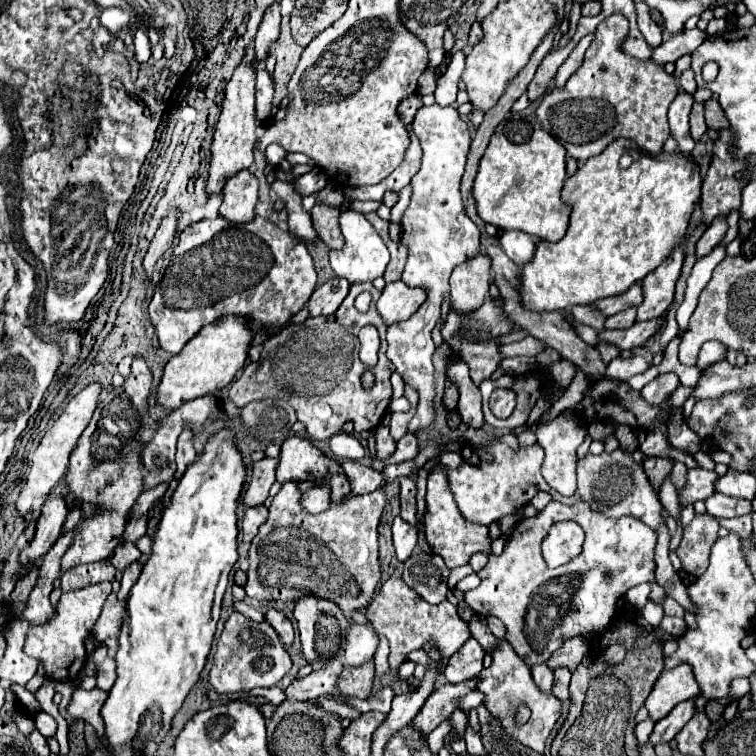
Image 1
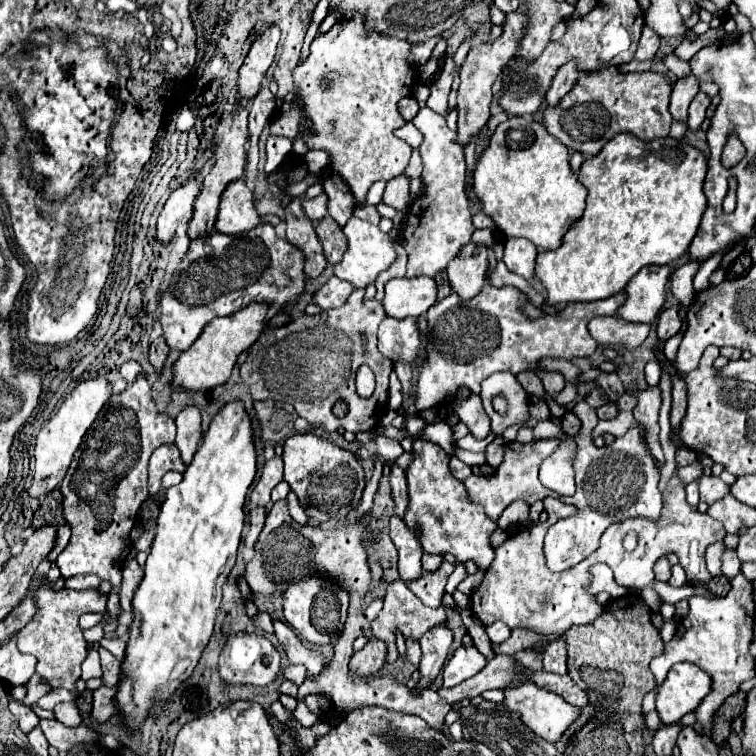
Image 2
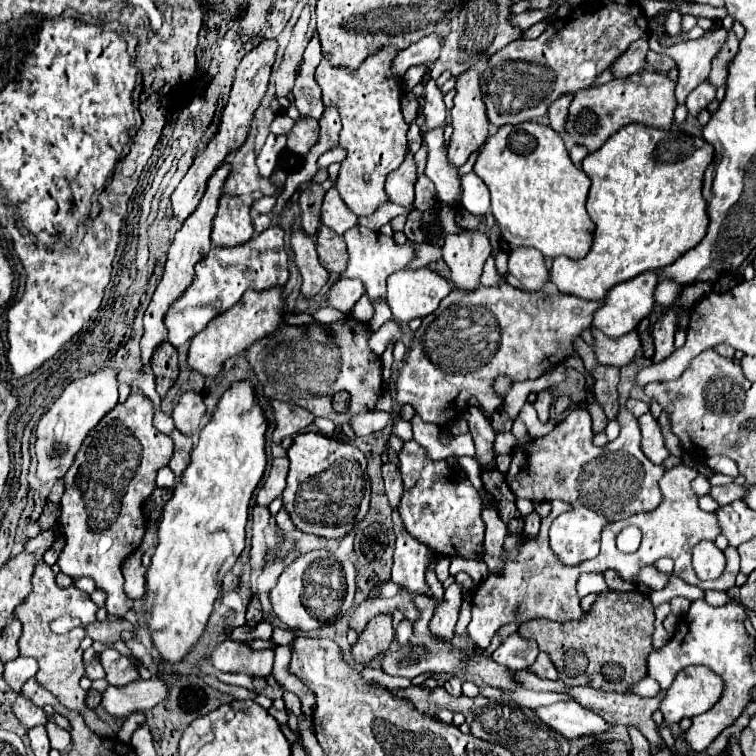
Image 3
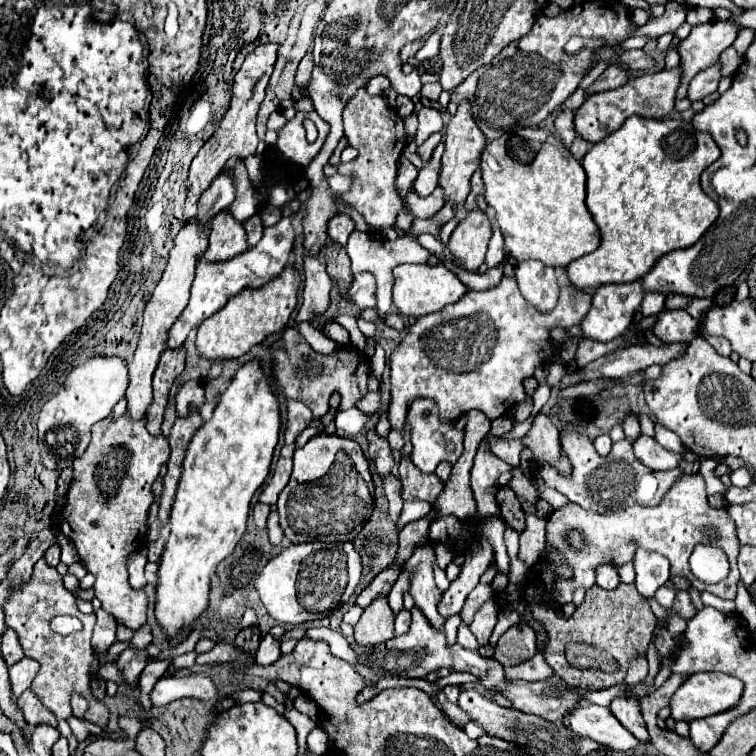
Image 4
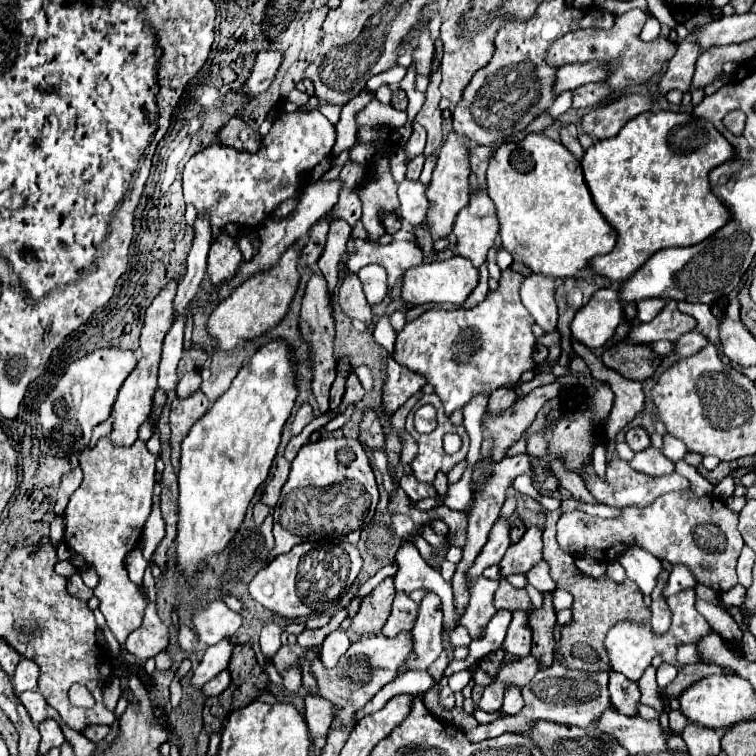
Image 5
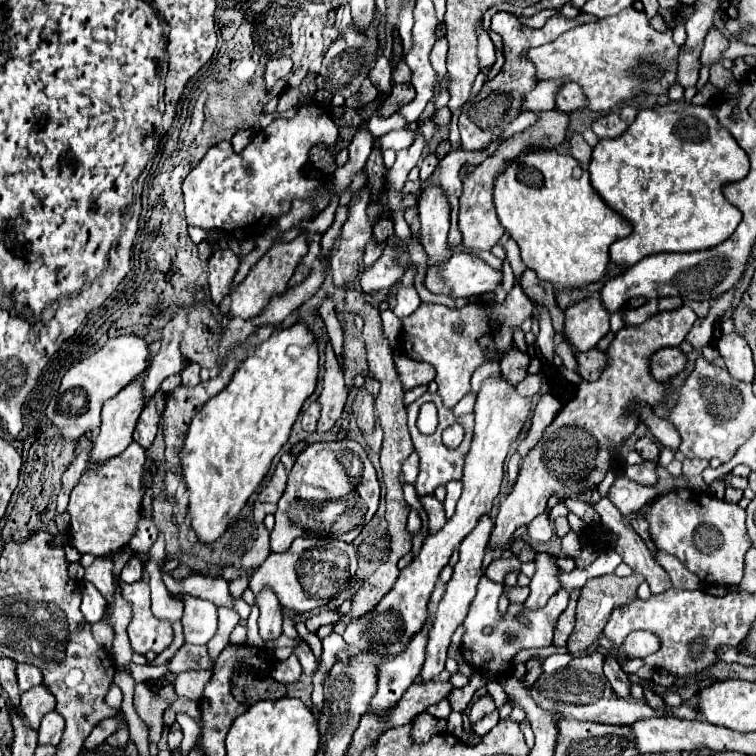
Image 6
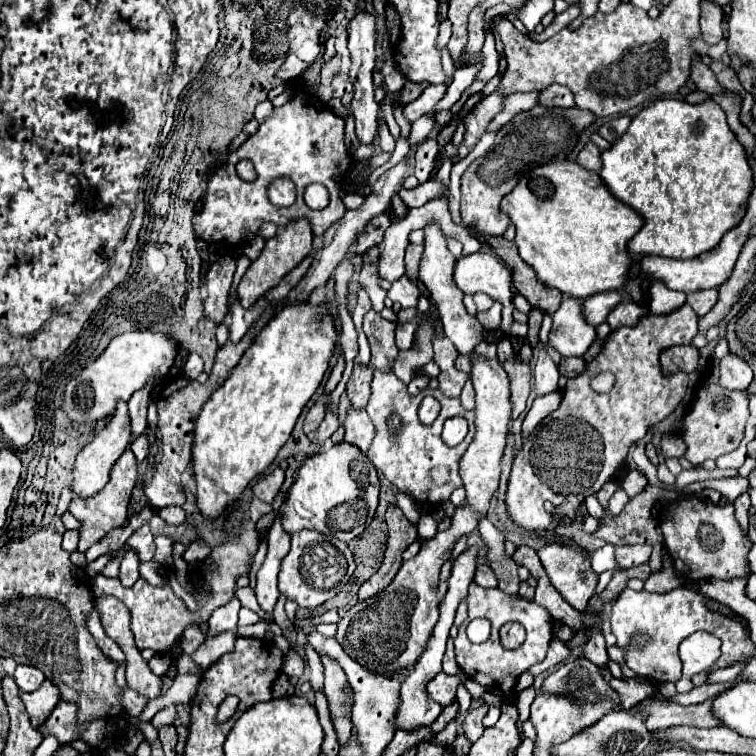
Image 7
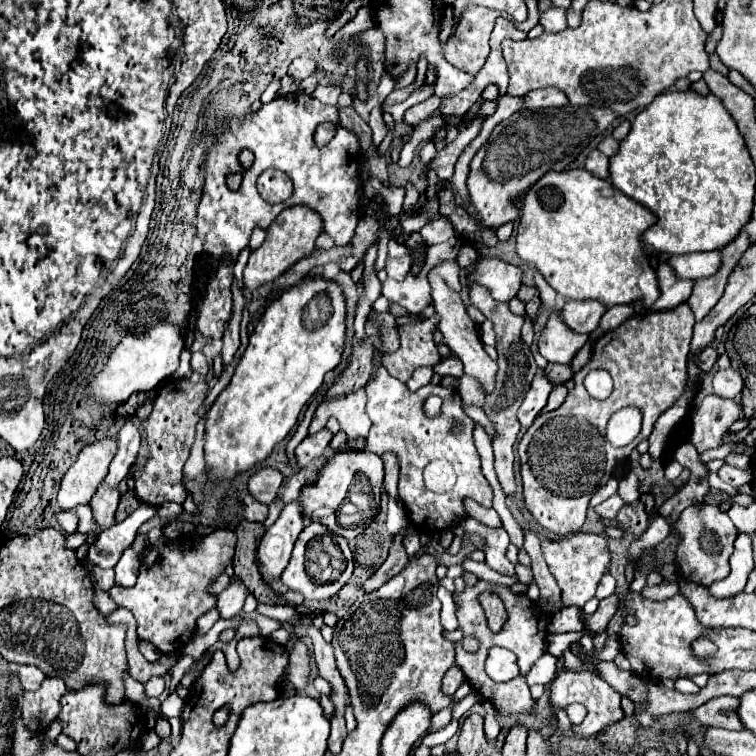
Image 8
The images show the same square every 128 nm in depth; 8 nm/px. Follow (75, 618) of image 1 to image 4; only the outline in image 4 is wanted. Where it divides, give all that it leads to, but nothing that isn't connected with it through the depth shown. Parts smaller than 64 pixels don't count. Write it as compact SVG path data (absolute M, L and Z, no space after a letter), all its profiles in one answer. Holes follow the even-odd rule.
M40 558L34 566L32 578L28 584L22 588L14 590L10 600L6 602L6 626L14 628L18 632L20 644L24 648L24 654L28 658L34 658L40 662L40 672L36 674L30 690L42 700L42 704L56 714L56 718L70 718L72 708L70 708L70 696L80 694L88 700L88 710L84 718L100 728L106 728L108 724L108 708L94 700L90 692L90 662L92 662L92 646L90 646L90 636L92 628L96 622L96 614L82 614L76 606L76 598L70 590L62 586L62 576L56 572L56 568L48 566L44 558ZM58 614L70 614L82 620L84 628L82 632L70 634L70 636L60 636L50 630L50 620Z

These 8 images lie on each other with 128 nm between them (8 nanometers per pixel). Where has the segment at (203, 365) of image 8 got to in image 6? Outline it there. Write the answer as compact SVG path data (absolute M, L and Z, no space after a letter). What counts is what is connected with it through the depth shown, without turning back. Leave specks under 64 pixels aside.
M190 362L188 368L182 370L182 386L196 386L200 382L200 366Z

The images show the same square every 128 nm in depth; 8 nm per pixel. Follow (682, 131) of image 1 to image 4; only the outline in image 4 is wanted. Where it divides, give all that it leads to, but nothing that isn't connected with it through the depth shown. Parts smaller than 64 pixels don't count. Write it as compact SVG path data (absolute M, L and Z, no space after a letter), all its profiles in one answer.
M712 20L700 26L694 26L690 36L678 44L678 54L680 54L680 68L682 68L682 82L678 86L676 96L686 98L688 94L688 84L690 80L714 66L718 62L718 56L722 50L726 50L732 42L734 36L738 34L738 24L732 20Z

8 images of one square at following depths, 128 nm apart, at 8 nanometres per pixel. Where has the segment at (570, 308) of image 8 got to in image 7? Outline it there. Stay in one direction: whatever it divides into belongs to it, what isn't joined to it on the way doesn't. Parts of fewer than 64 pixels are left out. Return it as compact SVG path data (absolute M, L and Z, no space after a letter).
M600 292L584 300L584 312L590 324L598 326L600 322L606 322L608 314L622 302L622 292Z

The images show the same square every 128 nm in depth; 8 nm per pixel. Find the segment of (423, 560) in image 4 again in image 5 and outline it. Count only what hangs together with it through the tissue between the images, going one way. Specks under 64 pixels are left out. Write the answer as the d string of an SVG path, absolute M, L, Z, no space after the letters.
M426 592L422 598L412 636L414 656L404 670L426 670L442 652L442 602L434 592Z

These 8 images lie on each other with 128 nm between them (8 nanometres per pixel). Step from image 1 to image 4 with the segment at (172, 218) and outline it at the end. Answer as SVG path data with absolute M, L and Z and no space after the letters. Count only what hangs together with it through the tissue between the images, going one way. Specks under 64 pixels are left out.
M260 44L254 52L250 52L234 78L234 94L230 100L230 108L226 110L222 122L218 124L212 138L200 148L196 158L192 160L190 174L188 174L188 188L186 188L186 208L194 208L202 196L202 192L212 184L212 180L224 170L230 158L246 158L256 154L258 136L256 136L256 114L264 100L264 90L268 86L274 62L276 62L276 44Z

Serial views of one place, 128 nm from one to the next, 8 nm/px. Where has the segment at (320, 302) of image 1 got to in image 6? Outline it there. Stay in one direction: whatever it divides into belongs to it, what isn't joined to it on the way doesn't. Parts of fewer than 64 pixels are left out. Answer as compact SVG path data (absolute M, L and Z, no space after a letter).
M382 252L382 256L372 264L366 266L360 274L360 286L364 290L364 294L372 294L378 290L386 290L390 286L394 286L404 274L404 268L398 268L398 264L394 264L394 256L390 256L390 252Z

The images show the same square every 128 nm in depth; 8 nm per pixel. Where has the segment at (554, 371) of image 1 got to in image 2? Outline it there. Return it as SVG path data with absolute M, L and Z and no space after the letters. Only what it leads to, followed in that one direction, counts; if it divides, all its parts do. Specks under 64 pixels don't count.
M544 372L544 374L542 374L542 384L544 384L546 392L548 392L550 396L554 396L556 392L560 392L560 390L564 388L566 380L564 380L564 376L562 376L560 372Z

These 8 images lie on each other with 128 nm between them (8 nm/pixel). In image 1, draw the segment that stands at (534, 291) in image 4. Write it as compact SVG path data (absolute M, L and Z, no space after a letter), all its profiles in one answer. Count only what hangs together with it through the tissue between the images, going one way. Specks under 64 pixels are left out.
M506 230L500 236L500 246L506 252L506 256L518 264L524 266L532 256L534 256L534 248L536 248L536 240L534 236L528 236L526 232L520 230Z

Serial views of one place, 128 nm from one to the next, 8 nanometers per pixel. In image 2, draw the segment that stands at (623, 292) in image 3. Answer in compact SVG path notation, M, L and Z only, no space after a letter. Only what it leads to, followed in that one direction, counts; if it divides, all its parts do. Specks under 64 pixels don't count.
M646 266L626 286L628 300L618 310L618 316L630 322L652 324L662 304L666 302L666 284L670 280L670 266Z

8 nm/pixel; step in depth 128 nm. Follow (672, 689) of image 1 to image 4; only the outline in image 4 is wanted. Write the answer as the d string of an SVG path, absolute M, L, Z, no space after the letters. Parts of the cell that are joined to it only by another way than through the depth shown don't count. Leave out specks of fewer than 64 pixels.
M696 672L692 676L688 676L684 680L684 684L674 692L674 696L670 698L670 716L674 720L696 720L696 718L706 718L718 712L724 712L728 708L732 708L734 704L738 704L738 698L742 694L744 684L728 674L722 672Z

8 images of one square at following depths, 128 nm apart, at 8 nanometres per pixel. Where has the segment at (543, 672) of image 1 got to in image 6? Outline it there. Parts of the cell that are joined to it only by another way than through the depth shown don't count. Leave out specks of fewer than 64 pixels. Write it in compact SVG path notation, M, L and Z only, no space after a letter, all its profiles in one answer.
M540 554L536 558L538 570L530 582L530 596L524 602L526 610L538 610L544 608L548 598L560 590L560 584L556 580L556 564L554 564L554 556L550 554Z

